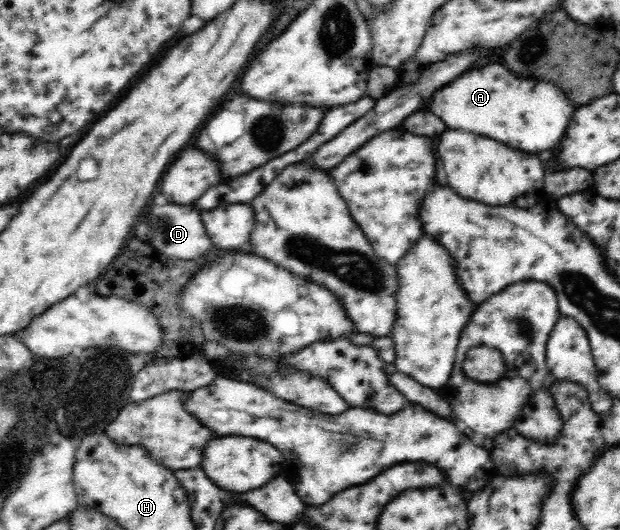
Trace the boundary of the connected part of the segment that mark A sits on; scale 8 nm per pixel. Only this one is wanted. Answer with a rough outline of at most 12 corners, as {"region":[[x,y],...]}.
{"region":[[500,64],[438,90],[448,128],[528,153],[554,148],[574,110],[556,84]]}

